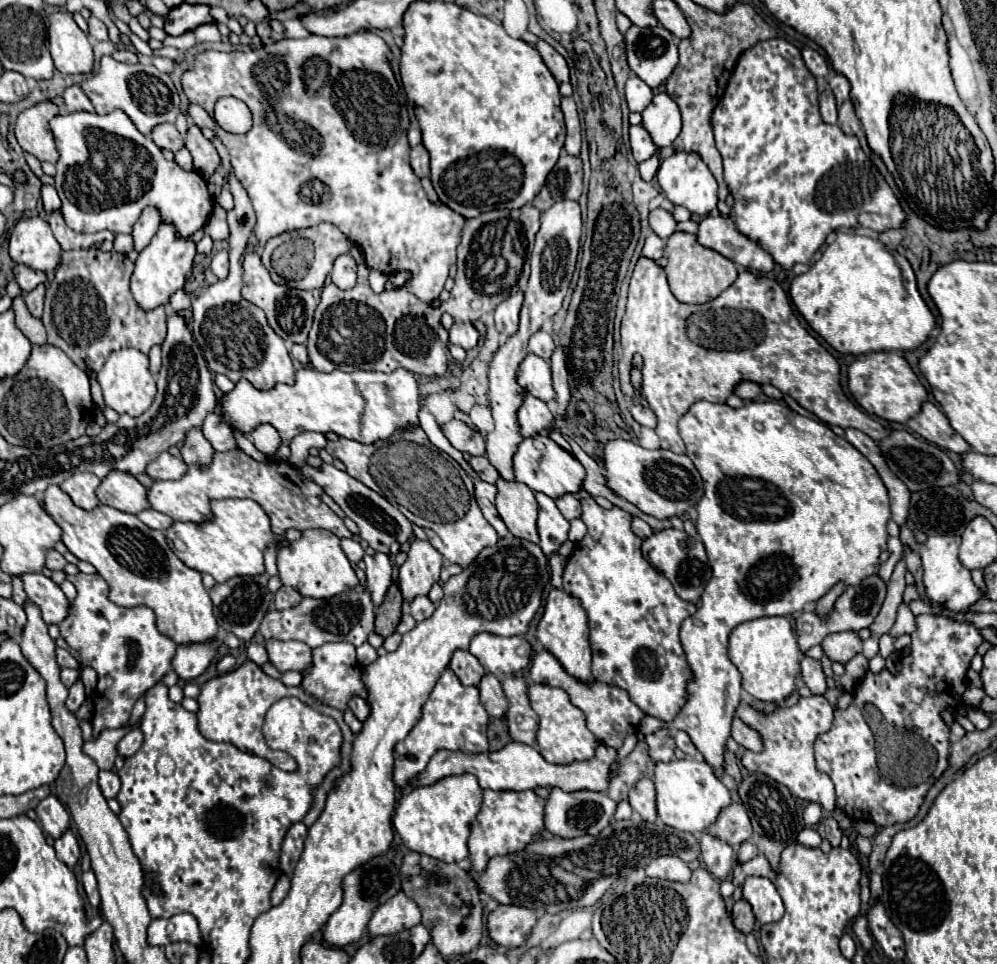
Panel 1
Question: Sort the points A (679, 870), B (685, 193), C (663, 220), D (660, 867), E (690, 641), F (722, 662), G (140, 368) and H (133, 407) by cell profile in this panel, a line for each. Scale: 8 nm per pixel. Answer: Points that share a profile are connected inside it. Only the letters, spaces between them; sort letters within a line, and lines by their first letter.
A D
B
C
E F
G H

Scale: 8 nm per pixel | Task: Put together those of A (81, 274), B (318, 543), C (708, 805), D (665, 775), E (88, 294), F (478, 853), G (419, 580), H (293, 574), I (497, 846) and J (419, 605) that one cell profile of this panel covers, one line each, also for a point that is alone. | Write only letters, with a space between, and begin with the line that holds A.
A E
B H
C D
F I
G
J

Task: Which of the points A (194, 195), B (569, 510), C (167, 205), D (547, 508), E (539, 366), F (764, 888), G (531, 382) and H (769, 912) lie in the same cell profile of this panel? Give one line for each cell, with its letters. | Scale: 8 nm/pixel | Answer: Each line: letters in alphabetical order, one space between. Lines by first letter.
A C
B
D
E G
F H

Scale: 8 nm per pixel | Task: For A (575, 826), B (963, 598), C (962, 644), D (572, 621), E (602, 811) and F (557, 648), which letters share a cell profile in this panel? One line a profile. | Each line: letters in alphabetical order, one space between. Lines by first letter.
A E
B
C
D F

